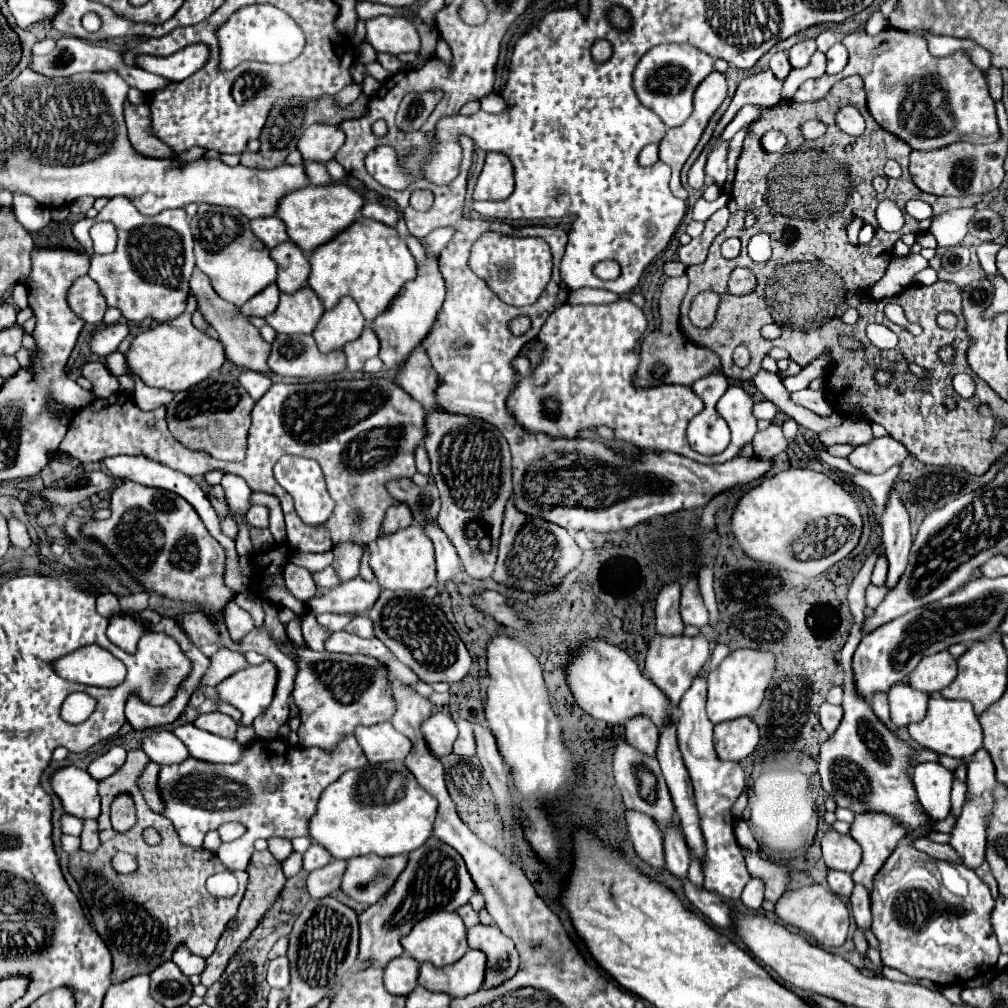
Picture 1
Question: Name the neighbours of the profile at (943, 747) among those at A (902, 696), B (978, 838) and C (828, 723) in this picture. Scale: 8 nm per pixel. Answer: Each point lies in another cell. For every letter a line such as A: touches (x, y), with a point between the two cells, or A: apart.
A: touches (925, 712)
B: touches (975, 753)
C: apart

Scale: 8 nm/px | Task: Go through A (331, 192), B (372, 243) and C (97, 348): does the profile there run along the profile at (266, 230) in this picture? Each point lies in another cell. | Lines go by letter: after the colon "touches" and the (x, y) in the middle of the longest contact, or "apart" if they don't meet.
A: touches (283, 224)
B: apart
C: apart

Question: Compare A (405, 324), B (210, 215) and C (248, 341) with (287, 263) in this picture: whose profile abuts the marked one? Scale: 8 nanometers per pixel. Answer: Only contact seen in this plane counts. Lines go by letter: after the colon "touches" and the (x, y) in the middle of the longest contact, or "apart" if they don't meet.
A: apart
B: touches (275, 264)
C: apart

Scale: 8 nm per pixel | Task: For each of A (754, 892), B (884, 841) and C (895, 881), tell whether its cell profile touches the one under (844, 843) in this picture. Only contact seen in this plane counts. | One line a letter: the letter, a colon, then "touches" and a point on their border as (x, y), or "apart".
A: apart
B: touches (861, 848)
C: apart

